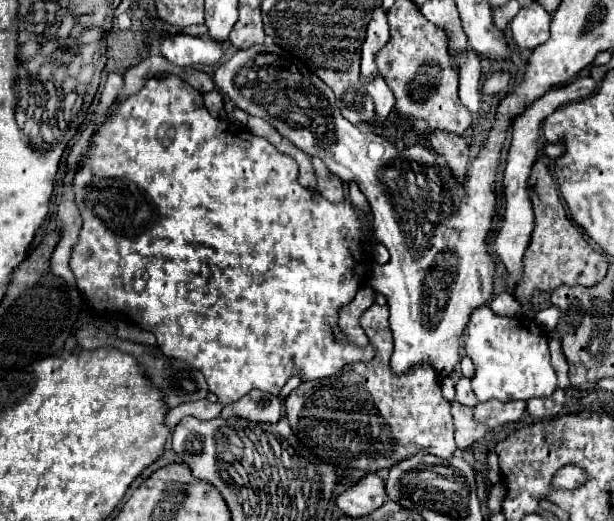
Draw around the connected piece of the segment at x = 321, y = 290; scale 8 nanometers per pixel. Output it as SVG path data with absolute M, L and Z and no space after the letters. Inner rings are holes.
M163 74L161 78L151 78L147 80L145 88L139 90L133 98L127 98L125 102L119 104L117 112L101 126L101 130L97 132L95 136L95 142L91 146L91 156L89 160L85 162L85 166L77 172L75 176L75 184L73 184L73 190L75 190L75 204L81 212L81 218L83 218L83 228L79 232L79 242L73 246L71 250L71 260L69 260L69 268L71 272L75 274L77 278L77 286L79 290L87 296L89 302L89 308L103 314L103 308L109 312L109 314L123 314L127 316L129 320L133 320L137 326L141 326L143 330L147 332L153 332L155 338L157 338L157 346L161 348L161 352L165 356L171 356L171 358L177 358L177 360L185 360L189 362L189 366L195 366L197 370L201 370L209 382L209 390L213 394L219 396L219 402L221 404L231 404L231 402L237 402L239 398L243 398L247 392L251 392L253 388L259 388L259 390L265 390L265 392L271 392L271 394L279 394L279 390L285 386L285 382L291 378L291 376L299 376L301 380L319 380L319 378L327 378L327 376L333 376L337 374L343 366L347 364L353 364L353 362L369 362L373 356L375 356L375 346L369 344L369 346L357 346L353 342L347 340L347 334L339 328L339 310L341 306L349 304L357 290L363 286L365 278L371 274L371 222L367 216L363 216L361 212L357 212L347 200L345 202L339 202L339 204L333 204L329 202L327 198L323 198L317 190L307 190L299 184L297 180L297 162L289 156L289 154L283 154L283 152L277 152L273 148L273 144L269 144L265 138L259 138L259 136L253 136L251 132L247 132L247 128L243 124L235 124L233 120L229 118L213 118L205 106L203 106L203 98L201 98L201 92L197 92L195 88L191 88L185 80L181 80L179 76L173 76L173 74Z

